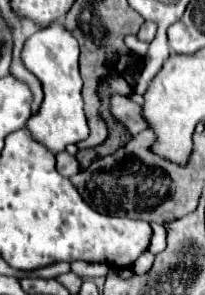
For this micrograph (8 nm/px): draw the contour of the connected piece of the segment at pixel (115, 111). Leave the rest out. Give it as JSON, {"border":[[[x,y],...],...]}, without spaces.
{"border":[[[134,92],[129,98],[133,101],[130,101],[128,97],[122,97],[122,95],[114,95],[112,103],[110,103],[110,109],[112,109],[112,115],[116,119],[120,119],[132,135],[138,135],[140,131],[144,131],[148,127],[146,119],[142,115],[142,107],[140,107],[144,103],[144,98]]]}

